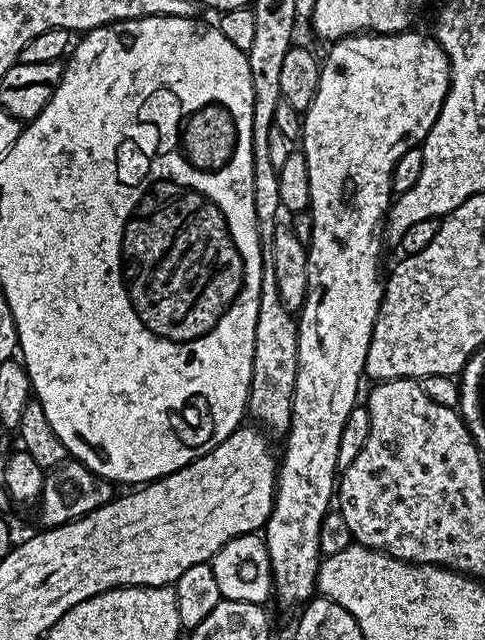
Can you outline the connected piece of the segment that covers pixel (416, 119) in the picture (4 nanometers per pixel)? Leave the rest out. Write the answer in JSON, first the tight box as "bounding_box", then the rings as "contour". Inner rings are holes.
{"bounding_box":[264,30,450,606],"contour":[[[415,30],[404,32],[387,32],[385,34],[359,34],[344,36],[329,45],[330,53],[326,60],[321,61],[322,73],[320,86],[316,86],[316,98],[312,98],[312,106],[302,117],[302,135],[300,137],[300,151],[308,162],[308,186],[312,189],[310,207],[312,218],[312,236],[308,245],[308,294],[302,303],[298,322],[298,369],[296,370],[296,390],[292,402],[292,418],[290,431],[284,437],[286,453],[280,456],[280,463],[276,468],[276,487],[274,489],[274,509],[266,519],[264,537],[267,546],[268,558],[271,559],[271,574],[273,576],[273,595],[279,596],[286,604],[302,606],[315,595],[318,582],[318,565],[323,559],[321,550],[321,526],[325,516],[331,511],[332,501],[336,496],[336,477],[339,475],[338,455],[340,454],[340,434],[344,434],[344,422],[348,422],[348,414],[359,403],[358,383],[364,380],[368,346],[372,342],[372,330],[376,322],[378,308],[382,304],[383,281],[378,280],[378,267],[382,264],[382,244],[384,245],[384,221],[392,203],[392,174],[396,162],[409,148],[421,145],[432,130],[436,118],[446,101],[450,89],[450,59],[434,39],[433,35],[421,36]]]}

